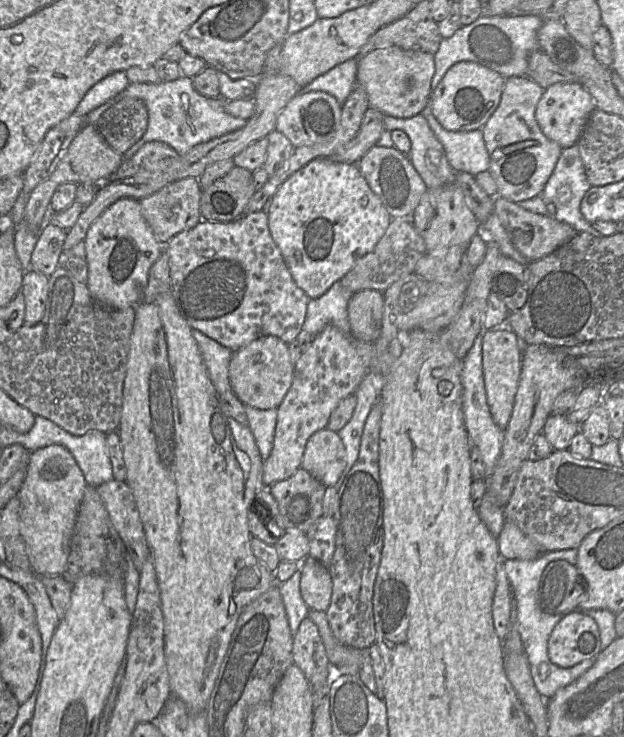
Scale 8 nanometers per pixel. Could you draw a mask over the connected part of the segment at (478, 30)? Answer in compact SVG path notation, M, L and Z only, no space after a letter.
M482 14L473 23L461 26L452 36L442 38L434 54L435 72L431 82L431 93L436 89L448 69L461 61L473 61L484 65L504 78L526 76L528 58L533 51L540 50L538 31L543 24L539 16L508 16Z

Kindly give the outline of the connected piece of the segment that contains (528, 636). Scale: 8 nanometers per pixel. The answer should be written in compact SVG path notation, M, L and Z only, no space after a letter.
M571 548L545 552L531 560L503 560L504 569L511 585L514 604L517 608L517 628L522 640L523 650L529 661L534 685L539 694L545 699L550 699L558 690L576 681L595 662L595 658L591 658L570 668L561 668L551 662L548 656L548 640L555 625L563 615L545 614L540 611L536 602L540 578L546 566L556 560L565 560L576 565L577 553L576 548Z

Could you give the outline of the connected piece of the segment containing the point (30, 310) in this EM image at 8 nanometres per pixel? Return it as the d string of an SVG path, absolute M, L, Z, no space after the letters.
M30 268L24 272L21 293L25 301L24 324L34 325L45 314L49 277Z

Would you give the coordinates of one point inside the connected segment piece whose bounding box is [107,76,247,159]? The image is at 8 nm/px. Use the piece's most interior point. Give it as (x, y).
(178, 115)

